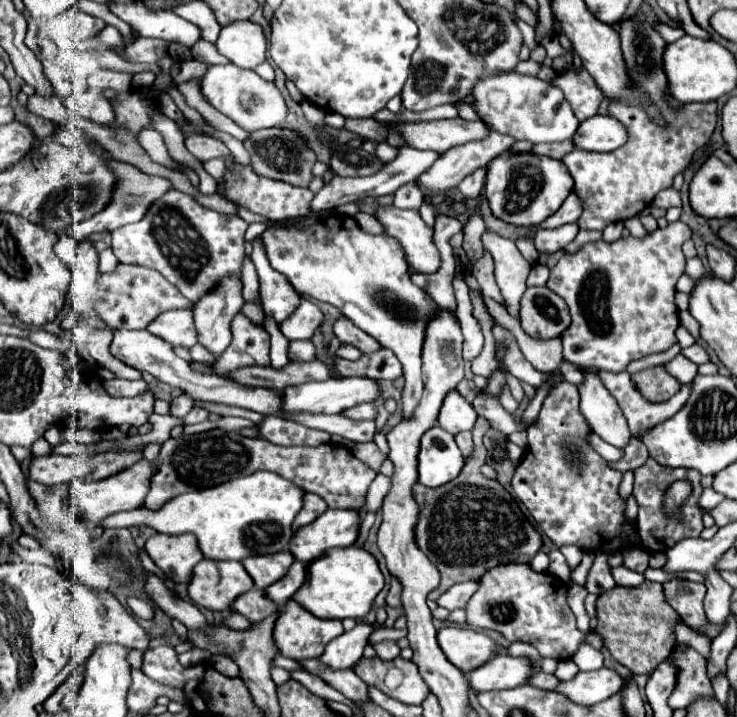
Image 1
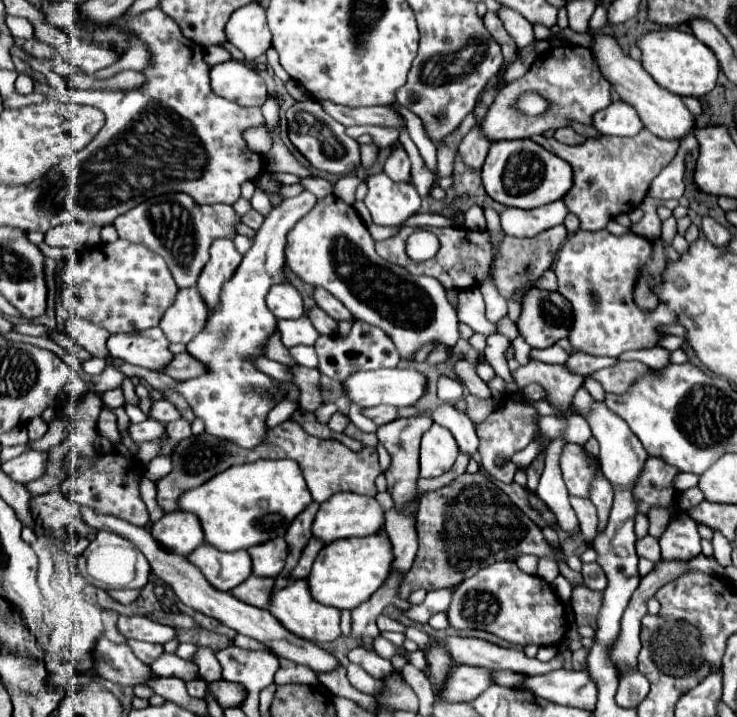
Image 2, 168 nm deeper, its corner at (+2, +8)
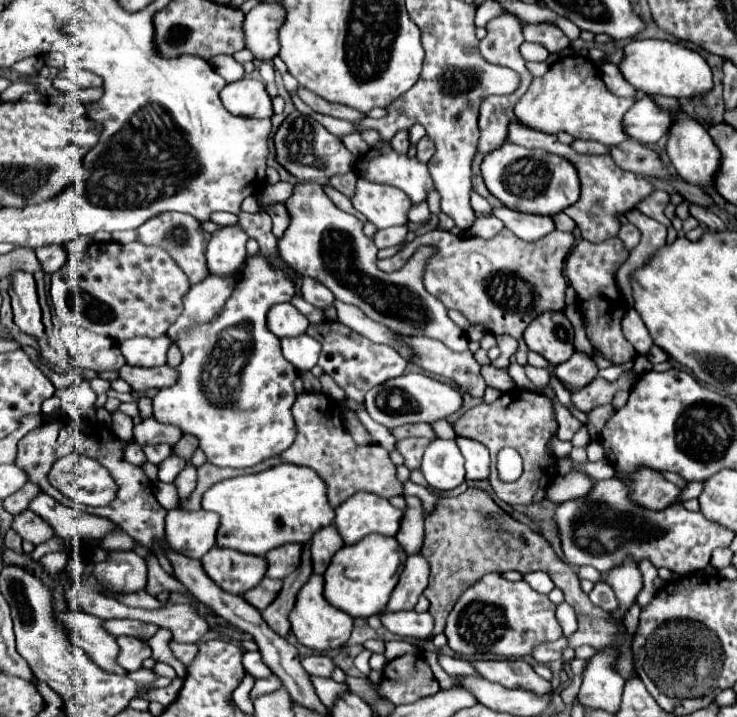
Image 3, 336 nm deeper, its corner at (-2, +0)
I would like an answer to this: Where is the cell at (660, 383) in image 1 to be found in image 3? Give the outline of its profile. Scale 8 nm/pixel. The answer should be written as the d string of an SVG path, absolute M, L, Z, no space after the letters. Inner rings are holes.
M621 376L617 382L609 384L603 378L595 378L591 384L587 384L585 388L579 388L571 394L571 402L575 404L577 410L581 412L591 412L593 408L601 406L601 404L611 404L613 394L617 390L629 390L633 384L633 376Z

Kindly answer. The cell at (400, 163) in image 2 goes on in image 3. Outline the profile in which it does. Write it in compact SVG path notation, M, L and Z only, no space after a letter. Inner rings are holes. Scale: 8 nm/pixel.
M401 130L391 138L391 146L397 152L407 152L409 150L409 130Z

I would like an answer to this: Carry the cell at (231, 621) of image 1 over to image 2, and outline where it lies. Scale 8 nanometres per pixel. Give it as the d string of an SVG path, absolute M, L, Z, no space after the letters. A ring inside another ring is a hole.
M91 510L83 512L83 522L87 522L89 526L97 528L97 530L107 530L107 532L113 532L117 536L123 536L127 538L129 542L133 542L141 552L143 556L147 558L147 562L151 564L151 570L157 578L161 578L165 584L169 584L175 592L175 596L189 608L193 610L199 610L215 620L219 620L221 624L233 628L237 634L245 634L249 638L255 638L259 642L263 642L271 652L275 652L277 656L281 658L287 658L295 664L303 664L303 666L309 666L313 672L317 674L327 674L327 672L333 672L335 668L341 666L341 662L327 650L319 648L317 644L309 642L309 640L301 640L297 636L293 636L291 632L287 632L279 620L275 620L275 616L271 616L269 610L263 610L263 608L255 608L255 606L249 606L249 604L243 604L241 600L235 600L235 596L231 596L229 592L219 592L215 588L211 588L211 584L207 584L207 580L203 580L203 574L193 566L189 564L187 558L183 556L171 556L171 552L163 552L163 548L159 548L159 544L155 544L155 540L151 538L149 530L143 530L139 526L133 526L133 524L127 524L125 520L119 520L115 516L99 516L99 514L93 514Z

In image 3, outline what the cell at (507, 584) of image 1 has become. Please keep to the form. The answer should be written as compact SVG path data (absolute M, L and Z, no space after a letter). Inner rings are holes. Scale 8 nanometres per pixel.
M487 574L459 596L447 618L445 636L459 656L473 656L479 650L503 658L521 658L543 642L559 640L563 632L555 618L555 604L545 594L535 592L523 580L509 582L499 574Z

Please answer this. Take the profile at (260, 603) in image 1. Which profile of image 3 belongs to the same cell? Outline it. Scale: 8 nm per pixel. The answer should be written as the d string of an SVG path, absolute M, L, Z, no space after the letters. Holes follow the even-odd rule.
M265 578L265 580L261 580L255 588L251 588L249 592L245 592L243 598L245 598L249 604L253 604L257 610L265 610L265 608L275 600L275 596L279 594L281 586L283 586L281 580Z

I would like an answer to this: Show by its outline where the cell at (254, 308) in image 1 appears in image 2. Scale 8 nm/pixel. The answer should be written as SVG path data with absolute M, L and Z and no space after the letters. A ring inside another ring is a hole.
M278 329L267 341L266 357L270 360L285 364L286 366L294 366L297 364L289 354L288 349L281 342Z

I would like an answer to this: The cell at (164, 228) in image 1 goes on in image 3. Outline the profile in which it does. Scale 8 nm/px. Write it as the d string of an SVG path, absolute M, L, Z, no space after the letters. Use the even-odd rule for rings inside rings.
M165 212L165 214L151 218L147 224L137 228L137 232L139 232L139 242L161 246L163 250L167 250L175 258L179 268L187 274L191 284L197 284L199 280L203 280L203 276L209 274L207 260L205 260L205 248L207 248L209 234L201 230L201 224L193 216L179 214L179 212Z

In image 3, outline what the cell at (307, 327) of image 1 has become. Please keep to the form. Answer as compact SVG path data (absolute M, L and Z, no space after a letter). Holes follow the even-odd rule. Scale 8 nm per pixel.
M307 334L281 340L281 348L283 348L285 360L291 362L299 372L307 372L317 364L319 342L311 340L311 336Z

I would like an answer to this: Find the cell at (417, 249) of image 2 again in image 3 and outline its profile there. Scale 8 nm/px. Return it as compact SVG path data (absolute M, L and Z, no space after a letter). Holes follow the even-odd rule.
M295 182L293 194L285 200L285 208L291 222L279 240L279 254L297 274L319 280L335 298L359 306L371 320L385 324L397 334L429 336L441 340L453 352L467 350L469 342L465 332L451 322L443 304L423 288L423 264L431 256L431 248L419 248L407 262L407 268L387 274L377 268L377 246L365 236L363 222L339 210L321 184Z

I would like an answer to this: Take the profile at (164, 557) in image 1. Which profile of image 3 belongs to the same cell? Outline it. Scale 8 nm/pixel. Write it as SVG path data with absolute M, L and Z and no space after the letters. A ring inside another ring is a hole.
M171 510L165 518L165 536L173 550L201 558L215 546L219 514L207 510Z

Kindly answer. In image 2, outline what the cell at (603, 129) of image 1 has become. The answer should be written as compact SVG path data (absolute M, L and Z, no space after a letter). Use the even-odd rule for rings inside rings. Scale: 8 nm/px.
M621 100L595 112L591 124L603 136L635 136L643 128L643 122L639 120L637 112Z

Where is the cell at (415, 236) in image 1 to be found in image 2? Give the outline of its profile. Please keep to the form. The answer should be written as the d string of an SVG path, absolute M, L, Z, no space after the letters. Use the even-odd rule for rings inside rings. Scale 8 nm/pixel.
M387 174L367 176L365 182L369 186L365 206L369 208L375 224L401 228L405 220L419 212L421 198L413 184L393 182Z

